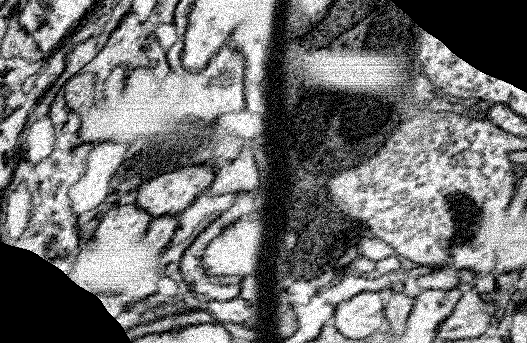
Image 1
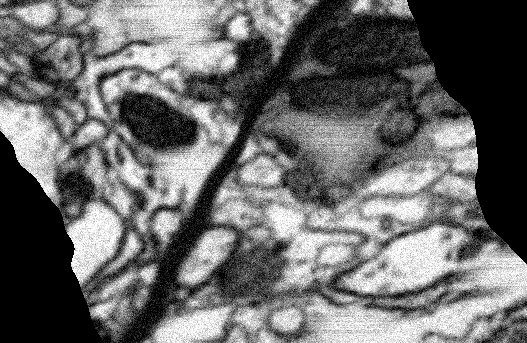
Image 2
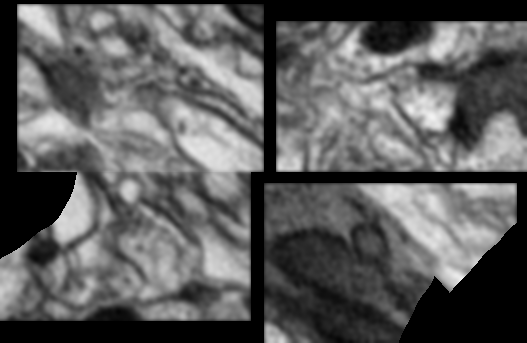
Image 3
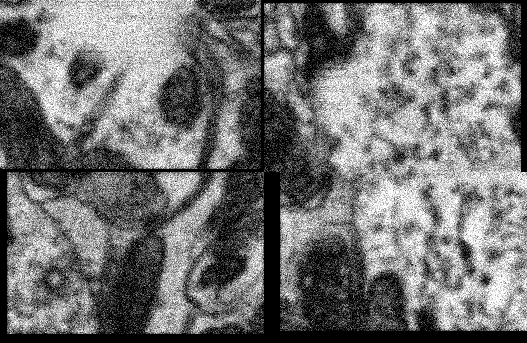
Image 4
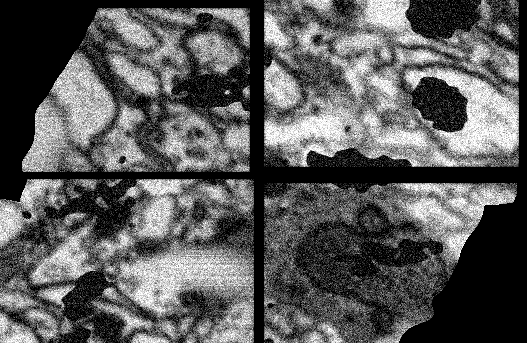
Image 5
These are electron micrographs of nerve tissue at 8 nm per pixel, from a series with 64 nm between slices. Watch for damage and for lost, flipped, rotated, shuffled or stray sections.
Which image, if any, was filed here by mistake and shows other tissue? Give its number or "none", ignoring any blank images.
4

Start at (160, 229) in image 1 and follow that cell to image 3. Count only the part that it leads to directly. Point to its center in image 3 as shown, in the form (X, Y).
(193, 202)

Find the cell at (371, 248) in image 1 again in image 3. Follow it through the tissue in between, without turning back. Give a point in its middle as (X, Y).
(446, 153)

